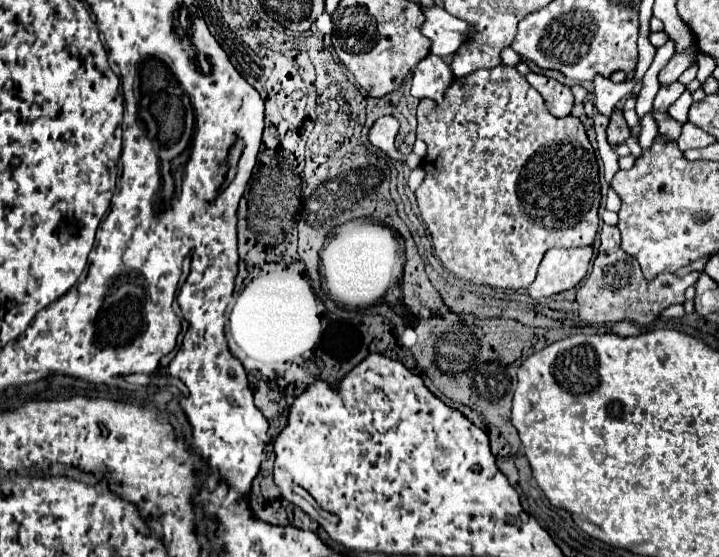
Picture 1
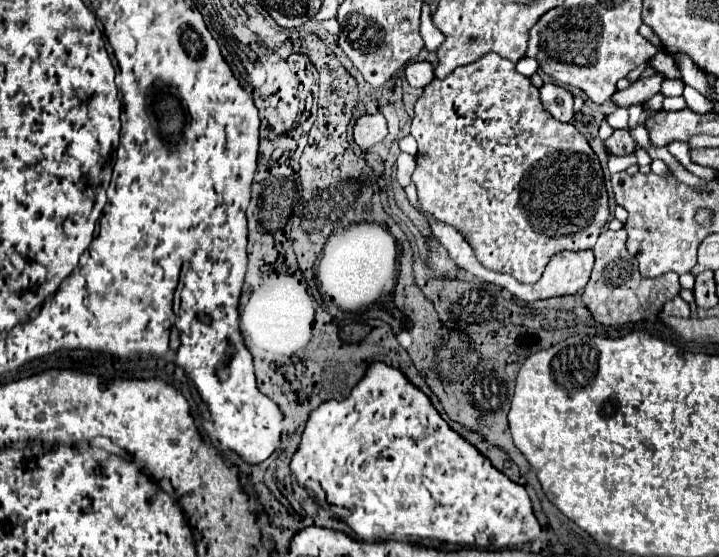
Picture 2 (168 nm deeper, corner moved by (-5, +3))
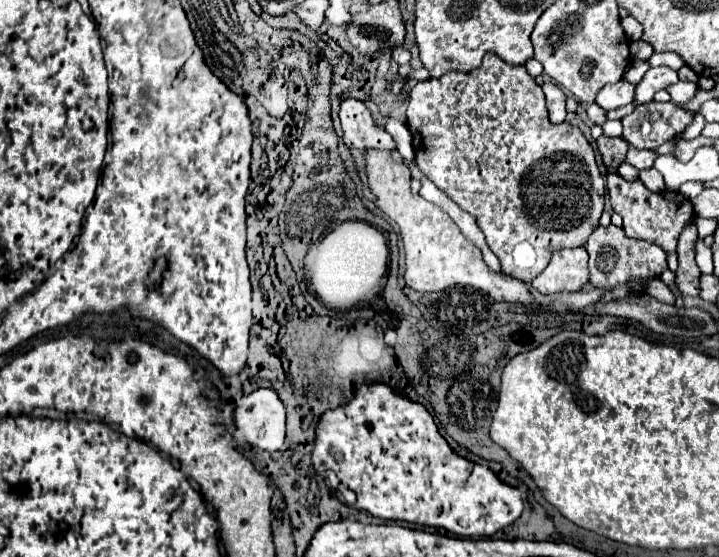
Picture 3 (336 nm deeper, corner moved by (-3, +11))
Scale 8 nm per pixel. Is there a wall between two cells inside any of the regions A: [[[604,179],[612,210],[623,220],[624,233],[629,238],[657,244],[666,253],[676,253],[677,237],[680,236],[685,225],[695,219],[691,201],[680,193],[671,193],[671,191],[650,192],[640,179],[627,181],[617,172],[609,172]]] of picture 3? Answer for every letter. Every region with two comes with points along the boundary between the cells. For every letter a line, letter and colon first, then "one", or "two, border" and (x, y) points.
A: one

